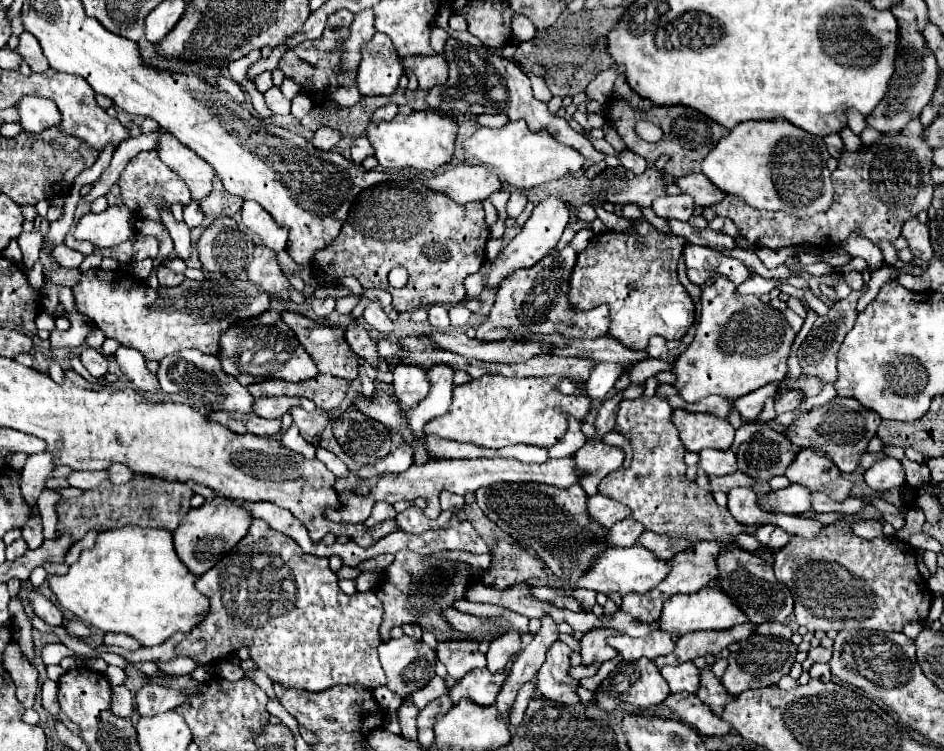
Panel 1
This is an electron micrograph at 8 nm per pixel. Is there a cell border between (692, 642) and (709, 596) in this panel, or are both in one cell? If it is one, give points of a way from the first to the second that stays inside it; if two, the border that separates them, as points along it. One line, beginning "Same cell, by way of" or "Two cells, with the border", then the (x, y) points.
Two cells, with the border (676, 639), (679, 636), (694, 631), (730, 629), (734, 625), (750, 622)

